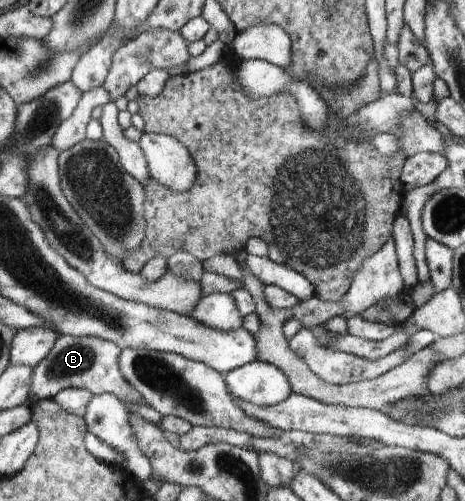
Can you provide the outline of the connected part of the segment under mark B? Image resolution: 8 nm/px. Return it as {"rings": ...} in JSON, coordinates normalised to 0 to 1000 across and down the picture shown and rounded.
{"rings":[[[129,667],[105,709],[73,733],[67,788],[71,804],[90,796],[114,796],[144,774],[170,774],[202,786],[237,784],[262,806],[310,806],[305,788],[269,760],[256,737],[260,699],[243,683],[196,671],[146,671]]]}

